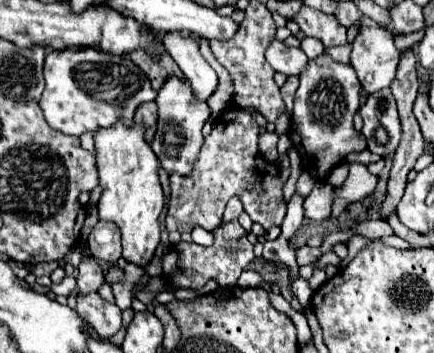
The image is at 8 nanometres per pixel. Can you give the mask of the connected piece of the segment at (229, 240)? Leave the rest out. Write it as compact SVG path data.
M237 220L229 224L221 224L217 230L213 230L215 242L207 248L191 242L179 242L171 248L171 252L163 258L163 276L167 282L171 282L177 288L201 288L209 280L217 280L219 286L235 286L241 272L247 268L249 262L253 262L253 244L247 240L247 232L241 228Z

